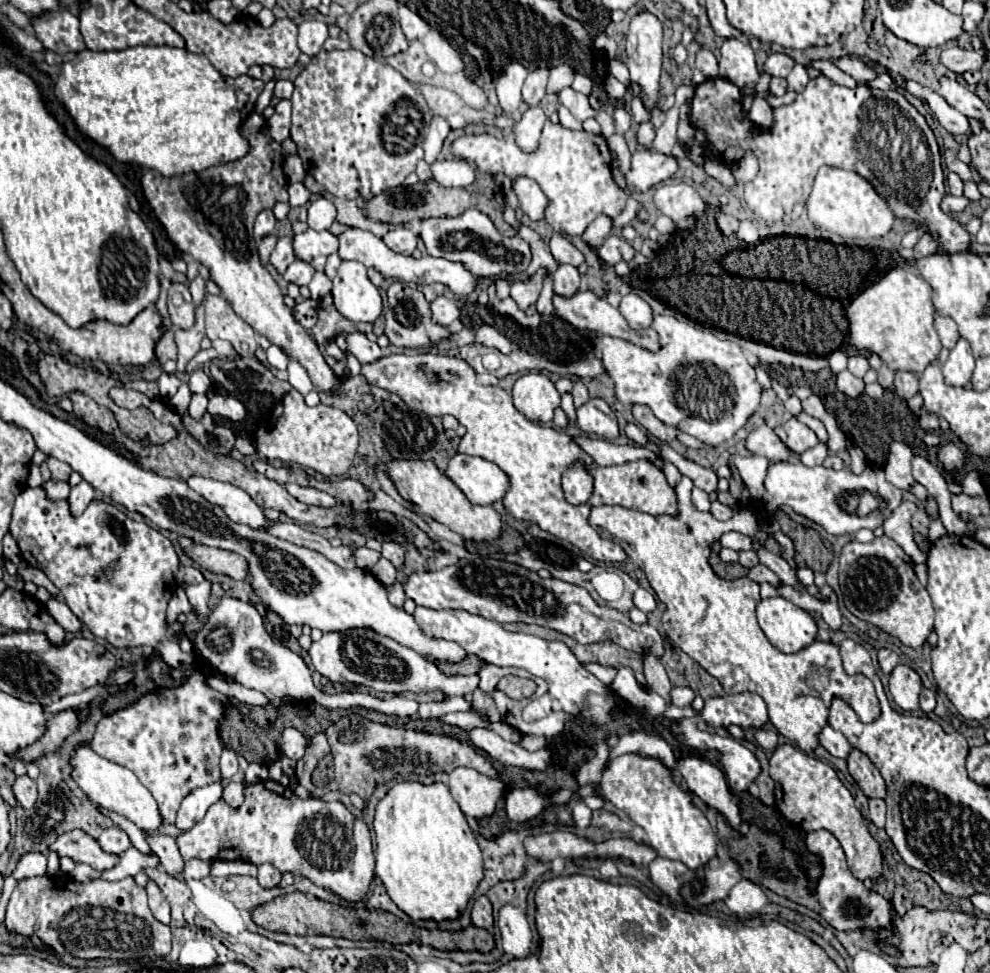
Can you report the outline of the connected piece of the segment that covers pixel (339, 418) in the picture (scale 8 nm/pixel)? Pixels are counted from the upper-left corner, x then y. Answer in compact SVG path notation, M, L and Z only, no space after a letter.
M291 390L283 400L283 414L275 420L273 430L255 440L259 448L259 458L297 462L305 468L313 468L323 476L341 476L349 470L353 456L357 452L359 436L355 422L339 408L317 404L309 408L297 390Z

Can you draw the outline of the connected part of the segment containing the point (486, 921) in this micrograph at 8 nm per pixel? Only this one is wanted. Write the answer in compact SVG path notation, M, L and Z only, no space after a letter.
M479 896L473 902L471 922L479 928L485 928L485 930L489 930L493 926L493 908L491 908L491 902L487 900L487 896Z

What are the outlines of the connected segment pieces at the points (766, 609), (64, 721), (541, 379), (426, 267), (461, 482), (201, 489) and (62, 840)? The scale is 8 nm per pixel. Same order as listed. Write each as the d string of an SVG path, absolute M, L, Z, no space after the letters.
M781 596L761 600L755 608L755 614L767 640L785 654L799 652L817 636L813 618Z
M91 704L79 708L67 708L63 712L49 716L45 722L45 734L27 748L17 750L17 754L11 754L11 758L23 762L35 762L43 756L59 752L63 748L63 742L69 738L69 734L77 732L81 722L85 722L89 714L91 714Z
M525 374L513 386L513 402L533 422L551 420L561 404L555 384L543 374Z
M347 228L343 230L341 234L335 236L337 242L339 242L339 258L341 260L355 260L355 262L361 262L365 264L367 268L375 268L379 270L383 276L391 276L391 278L397 278L401 282L417 282L417 284L433 284L433 282L441 282L445 286L451 288L451 292L459 294L459 296L467 296L473 288L475 288L475 282L477 278L463 268L463 264L459 262L449 262L445 258L433 258L433 256L423 256L419 260L411 258L411 256L401 256L401 254L395 254L393 250L389 250L381 238L373 236L371 232L365 232L365 230L359 230L359 228Z
M455 454L445 472L471 504L495 504L509 492L509 476L493 462Z
M191 476L187 484L211 504L221 506L233 522L241 522L251 528L269 528L275 524L273 520L263 516L263 510L257 506L257 502L253 502L253 498L245 490L233 484L201 476Z
M71 830L57 838L57 842L51 846L51 850L57 850L59 856L69 856L75 862L89 864L95 870L111 870L119 864L121 856L107 854L101 850L99 842L85 834L83 830Z

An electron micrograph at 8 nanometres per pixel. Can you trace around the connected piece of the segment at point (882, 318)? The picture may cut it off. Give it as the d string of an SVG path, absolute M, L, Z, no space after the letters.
M907 264L889 268L879 280L871 282L847 306L851 344L865 352L875 352L891 370L921 374L925 366L937 360L941 342L933 328L935 308L931 286Z

